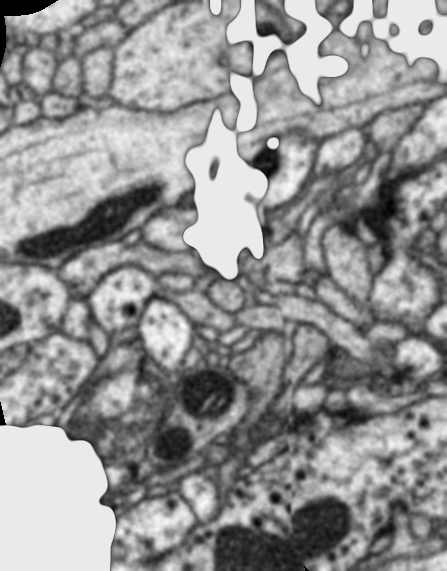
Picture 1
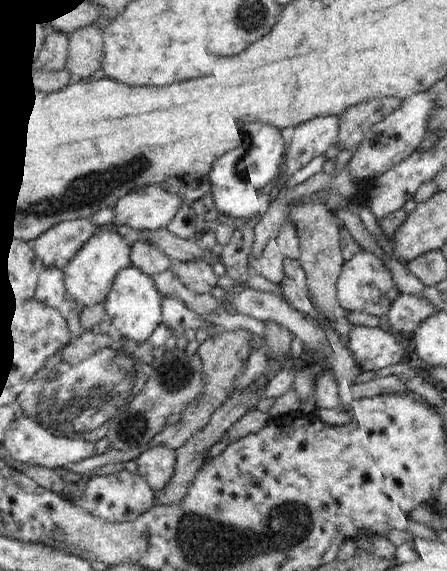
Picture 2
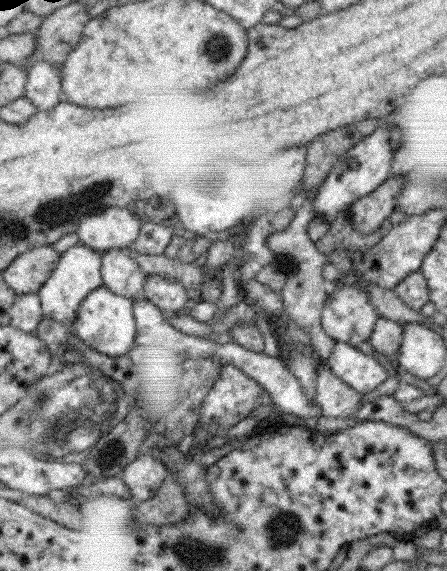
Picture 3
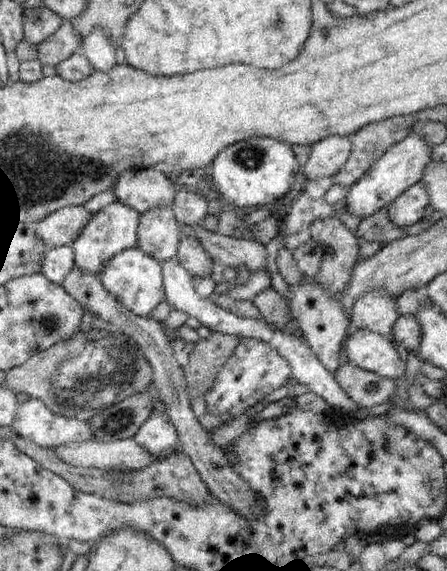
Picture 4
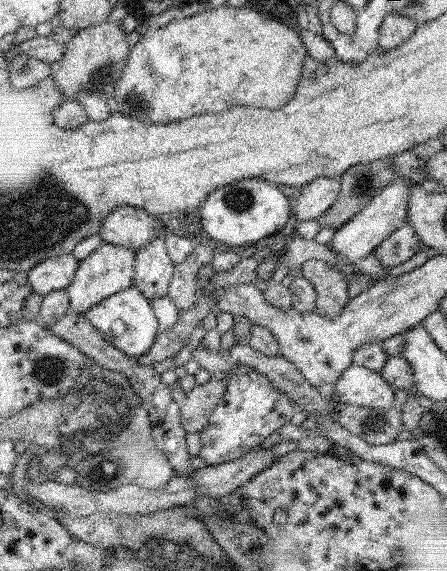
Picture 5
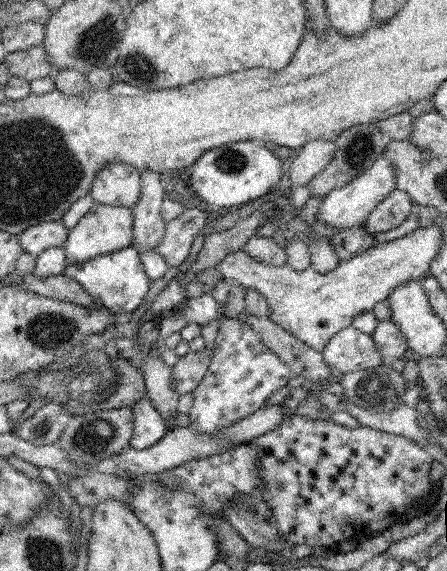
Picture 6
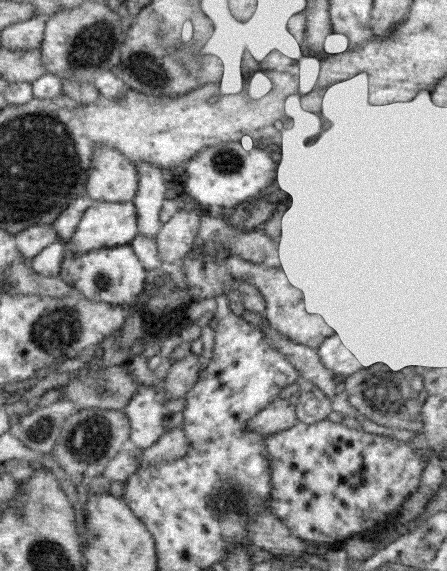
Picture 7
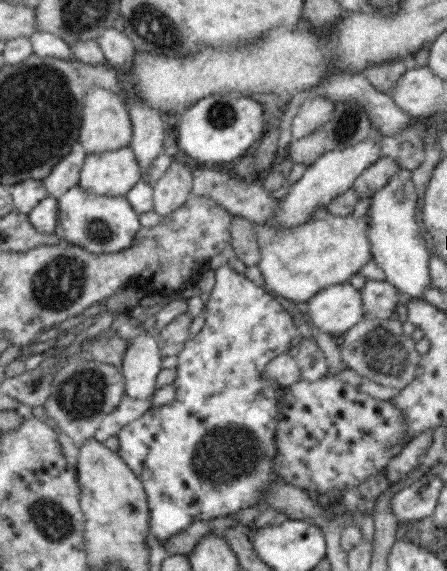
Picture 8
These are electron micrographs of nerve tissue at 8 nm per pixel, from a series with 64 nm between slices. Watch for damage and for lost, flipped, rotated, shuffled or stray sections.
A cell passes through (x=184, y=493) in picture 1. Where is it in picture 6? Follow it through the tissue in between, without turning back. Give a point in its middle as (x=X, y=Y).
(x=147, y=424)

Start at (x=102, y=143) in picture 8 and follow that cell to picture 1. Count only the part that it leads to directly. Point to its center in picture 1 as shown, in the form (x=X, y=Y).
(x=177, y=231)

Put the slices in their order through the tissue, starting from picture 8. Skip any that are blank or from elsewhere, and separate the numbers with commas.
8, 7, 6, 5, 4, 3, 2, 1

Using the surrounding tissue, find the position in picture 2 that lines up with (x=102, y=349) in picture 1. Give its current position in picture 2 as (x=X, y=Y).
(x=72, y=323)

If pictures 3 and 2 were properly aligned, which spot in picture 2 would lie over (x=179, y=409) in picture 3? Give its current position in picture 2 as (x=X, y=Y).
(x=196, y=394)

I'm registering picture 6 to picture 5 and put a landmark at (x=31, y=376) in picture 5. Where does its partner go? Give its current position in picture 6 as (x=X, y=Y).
(x=26, y=338)

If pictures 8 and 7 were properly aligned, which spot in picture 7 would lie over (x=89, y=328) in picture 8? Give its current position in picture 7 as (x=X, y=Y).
(x=92, y=375)

